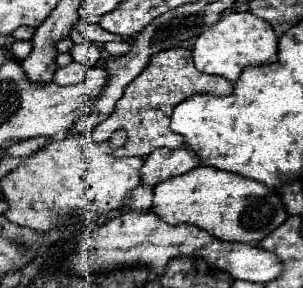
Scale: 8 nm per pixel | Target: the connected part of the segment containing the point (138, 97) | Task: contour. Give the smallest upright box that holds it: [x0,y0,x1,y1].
[88,47,234,157]

